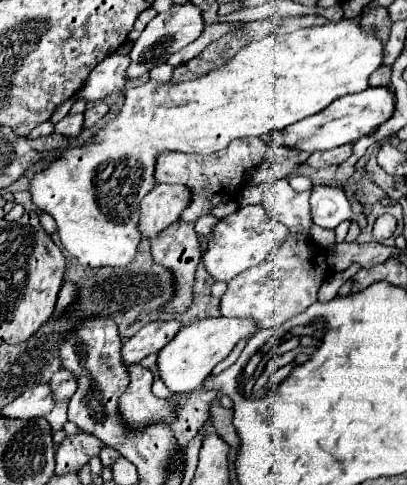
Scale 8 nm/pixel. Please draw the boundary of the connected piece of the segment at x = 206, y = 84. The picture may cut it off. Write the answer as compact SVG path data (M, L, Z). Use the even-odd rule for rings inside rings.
M342 19L342 21L336 21L336 23L326 23L326 25L320 25L320 27L310 27L310 29L300 29L300 31L294 31L294 33L272 33L268 37L264 37L262 41L254 41L254 43L248 43L246 47L242 47L232 59L228 59L222 67L218 69L212 69L210 73L202 75L202 77L196 77L192 81L182 81L182 83L174 83L174 81L168 81L168 83L158 83L158 81L146 81L138 87L132 87L126 91L126 97L124 97L124 103L116 115L116 119L108 121L104 127L100 127L100 131L96 131L96 135L88 141L84 141L80 147L68 147L64 149L46 169L38 171L32 179L30 179L30 195L32 195L32 203L48 213L58 229L60 229L60 239L62 239L62 245L66 247L66 251L70 251L84 267L124 267L128 265L134 255L136 255L136 249L138 249L138 243L142 241L142 235L138 231L138 217L140 217L140 201L144 199L144 195L156 187L156 179L154 179L154 165L156 165L156 159L160 153L164 151L180 151L180 153L198 153L198 155L212 155L216 151L222 151L230 145L230 141L234 139L242 139L242 137L256 137L256 135L264 135L264 133L270 133L270 131L282 131L286 129L288 125L300 121L300 119L306 119L310 115L316 115L318 111L326 109L334 99L342 97L342 95L348 95L348 93L360 93L364 89L368 89L368 77L374 69L382 67L382 55L384 55L384 47L380 43L380 39L370 33L366 35L362 31L362 27L358 23L354 23L352 19Z

